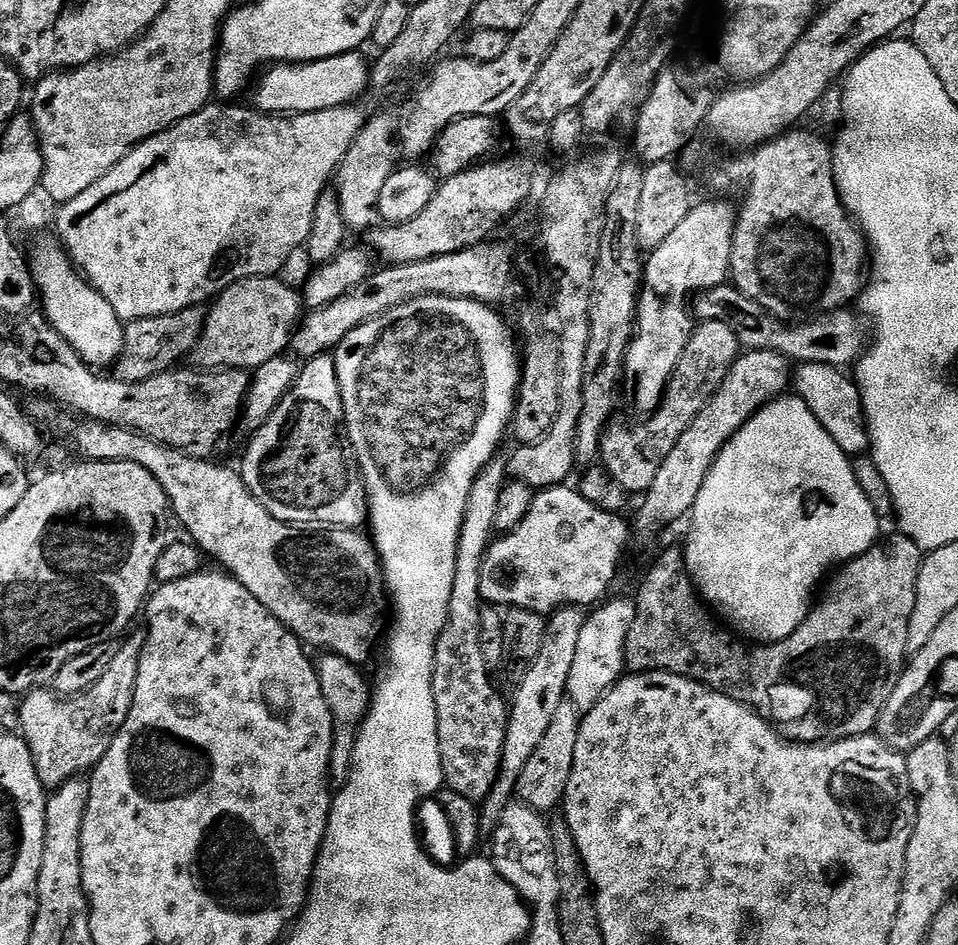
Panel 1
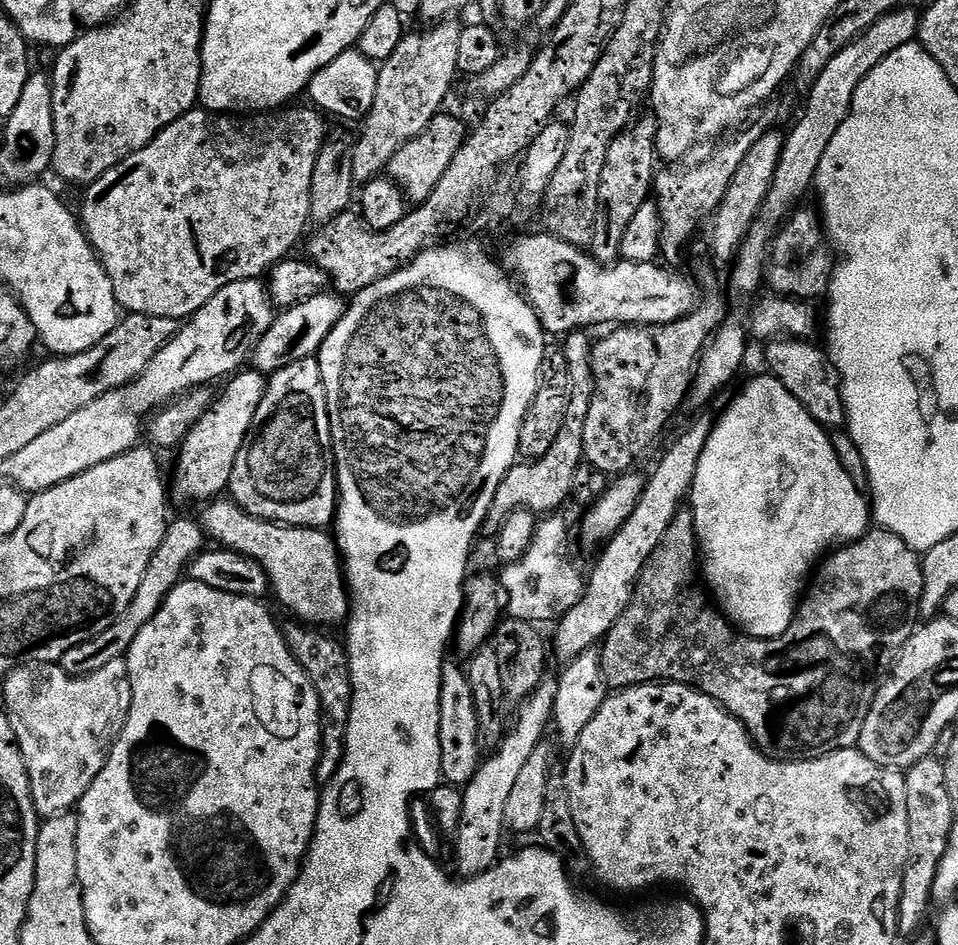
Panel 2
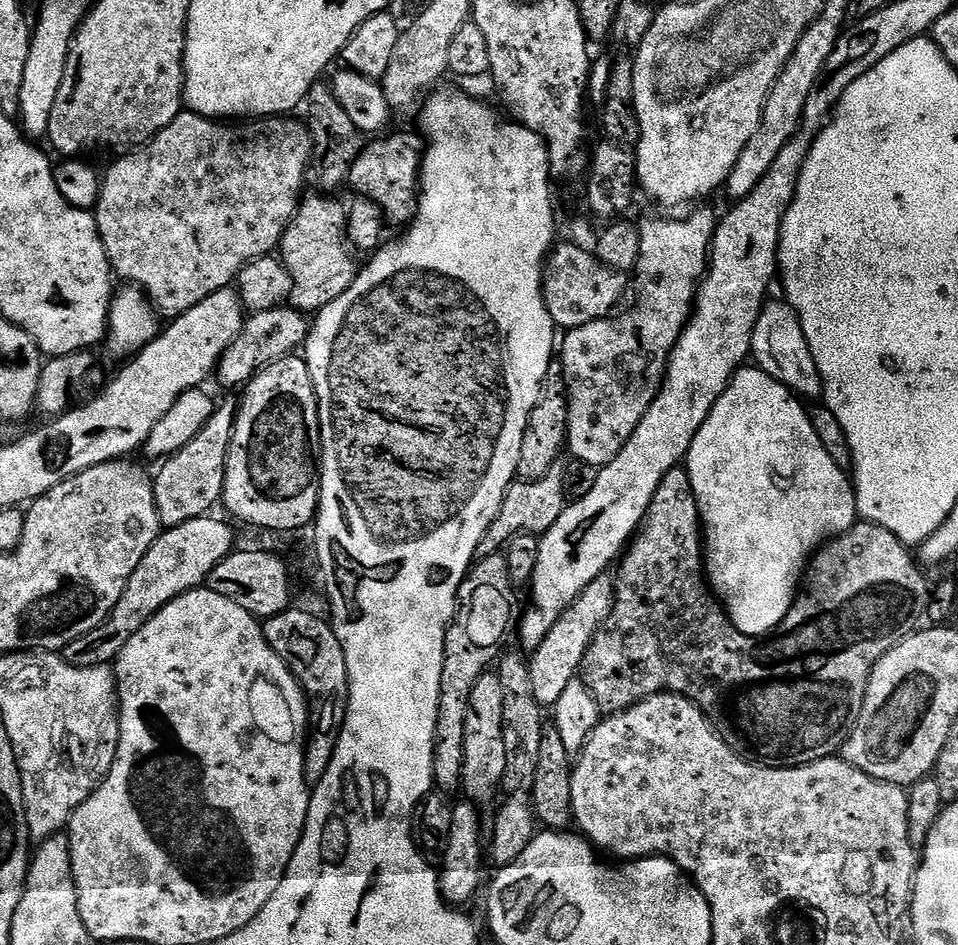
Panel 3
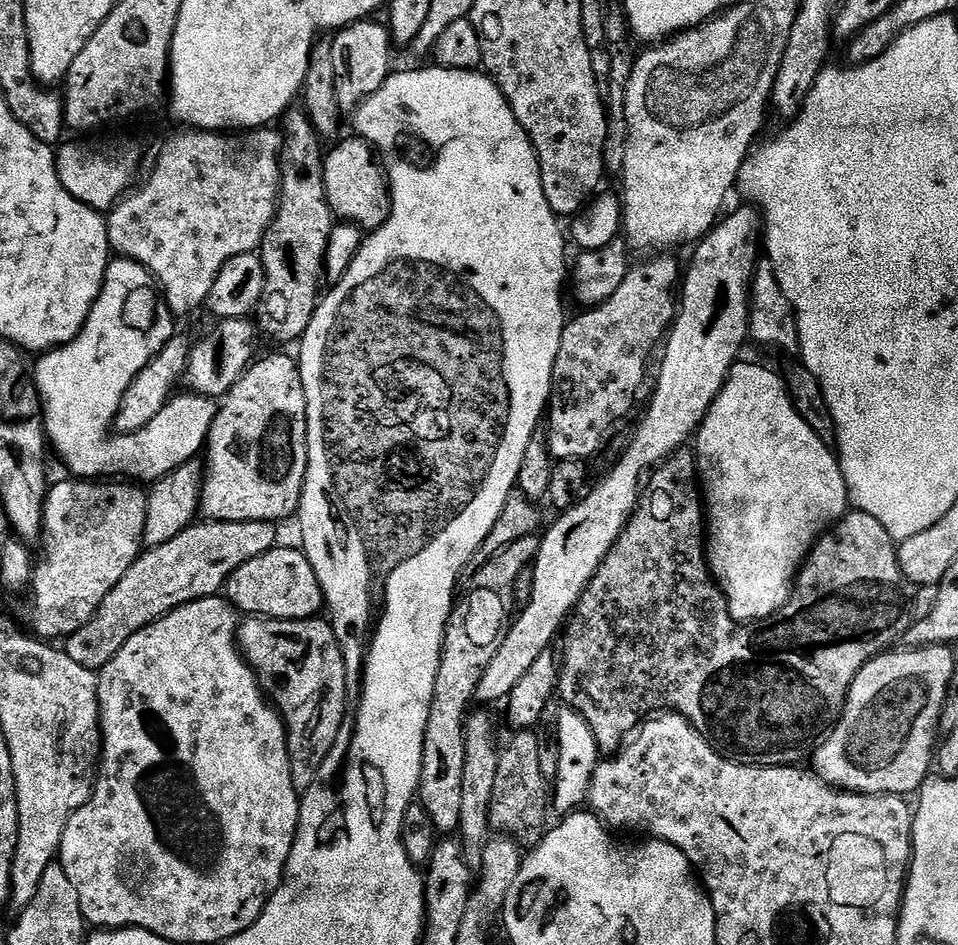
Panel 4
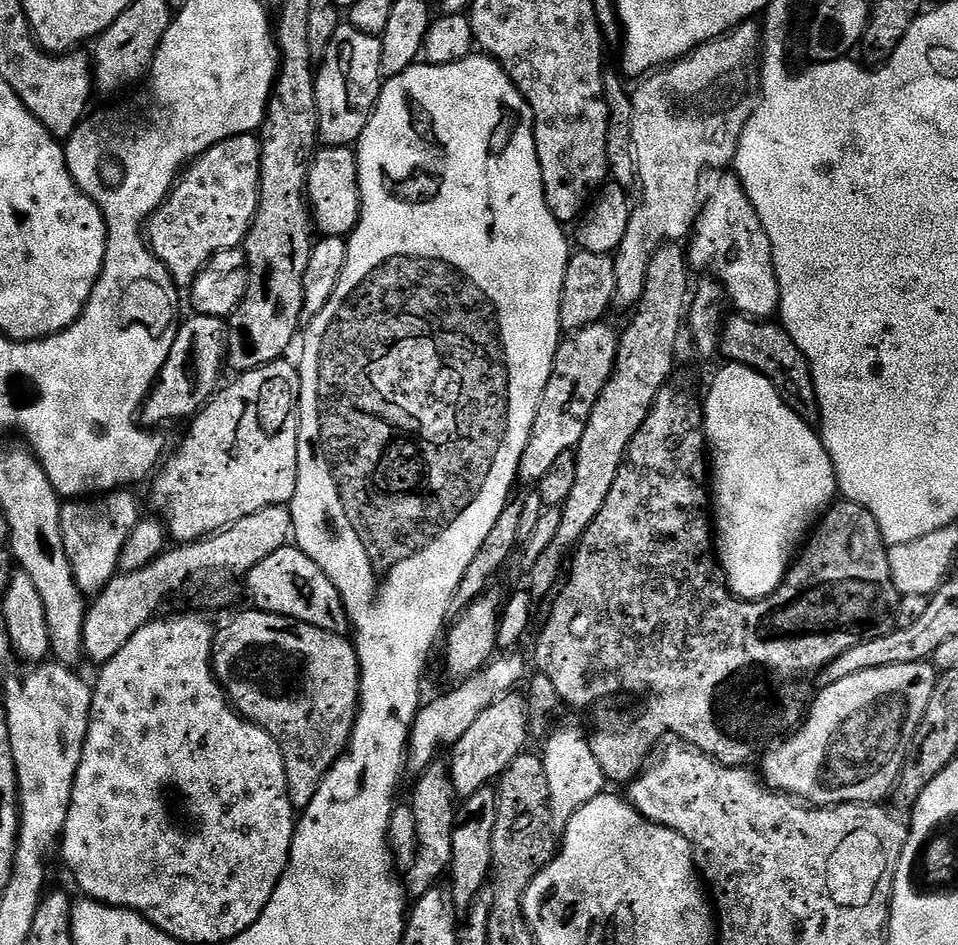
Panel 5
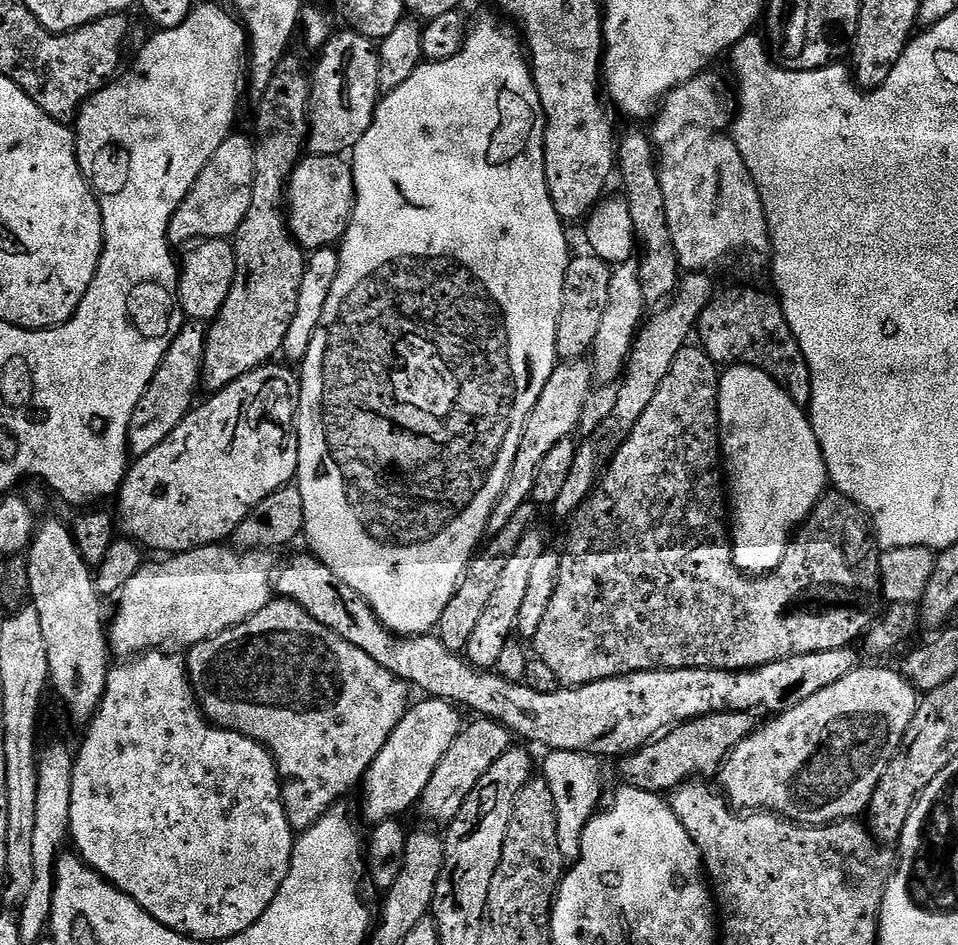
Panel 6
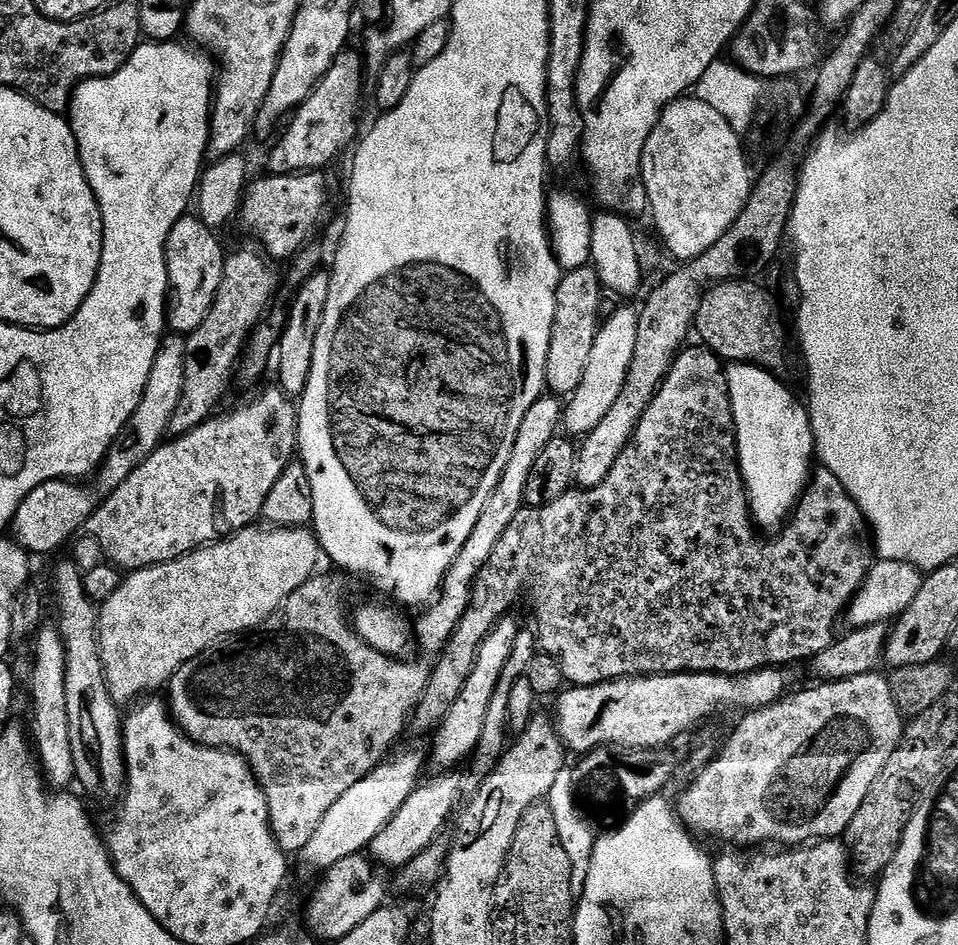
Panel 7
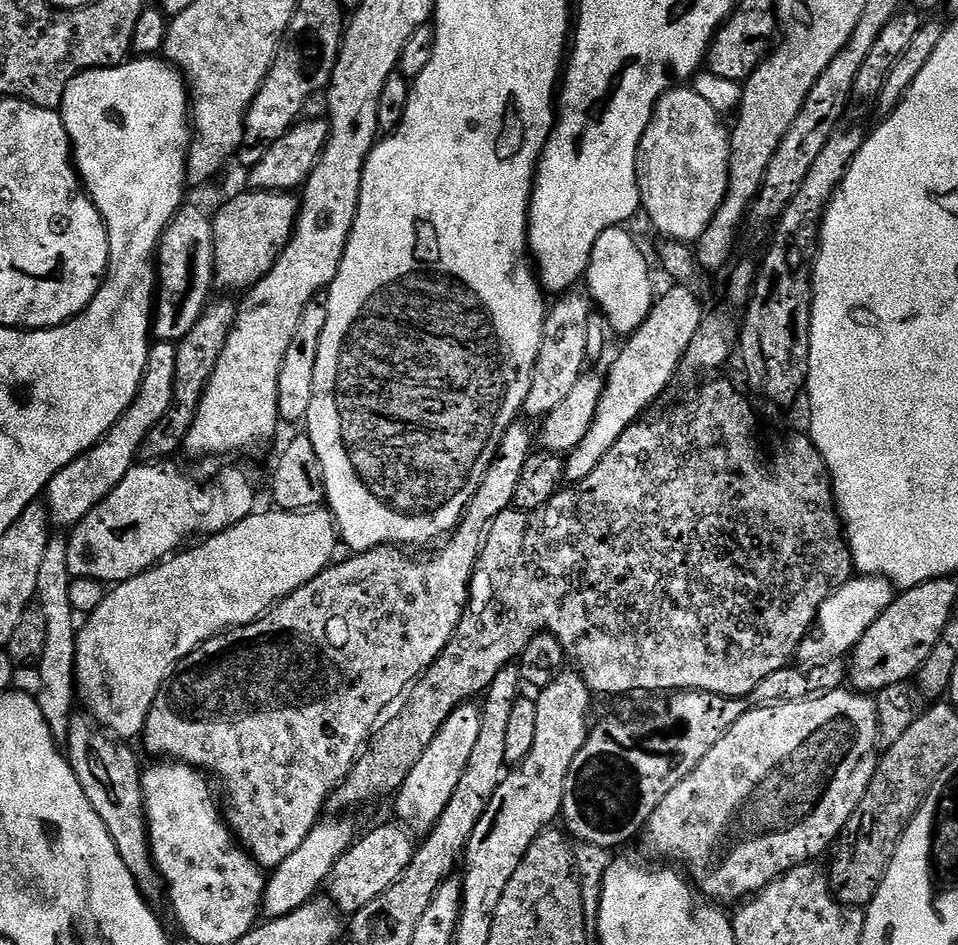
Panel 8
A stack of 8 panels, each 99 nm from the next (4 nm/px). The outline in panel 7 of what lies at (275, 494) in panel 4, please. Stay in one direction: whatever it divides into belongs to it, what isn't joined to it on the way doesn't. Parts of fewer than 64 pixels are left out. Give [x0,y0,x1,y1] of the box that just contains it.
[74,386,298,570]

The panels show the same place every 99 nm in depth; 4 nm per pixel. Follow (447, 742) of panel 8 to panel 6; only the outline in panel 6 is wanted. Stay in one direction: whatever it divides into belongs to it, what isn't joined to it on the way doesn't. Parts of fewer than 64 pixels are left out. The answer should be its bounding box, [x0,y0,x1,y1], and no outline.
[466,530,546,670]

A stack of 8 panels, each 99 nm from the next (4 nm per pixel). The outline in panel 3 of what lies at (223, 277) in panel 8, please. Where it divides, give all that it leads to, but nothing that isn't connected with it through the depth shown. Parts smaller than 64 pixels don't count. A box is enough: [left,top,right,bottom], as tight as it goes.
[348,132,425,225]

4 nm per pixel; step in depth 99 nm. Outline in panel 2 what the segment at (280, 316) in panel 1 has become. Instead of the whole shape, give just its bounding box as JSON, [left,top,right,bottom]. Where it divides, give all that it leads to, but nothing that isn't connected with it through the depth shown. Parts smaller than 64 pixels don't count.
[2,279,274,494]

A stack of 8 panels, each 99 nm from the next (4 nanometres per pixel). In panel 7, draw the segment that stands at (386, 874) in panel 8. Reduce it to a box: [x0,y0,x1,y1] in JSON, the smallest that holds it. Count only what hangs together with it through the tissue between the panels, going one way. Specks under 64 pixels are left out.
[370,774,464,870]

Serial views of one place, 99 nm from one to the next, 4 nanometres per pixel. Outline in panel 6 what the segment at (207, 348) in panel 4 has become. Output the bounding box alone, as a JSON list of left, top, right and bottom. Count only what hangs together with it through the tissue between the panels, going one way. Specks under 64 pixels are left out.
[128,322,208,458]

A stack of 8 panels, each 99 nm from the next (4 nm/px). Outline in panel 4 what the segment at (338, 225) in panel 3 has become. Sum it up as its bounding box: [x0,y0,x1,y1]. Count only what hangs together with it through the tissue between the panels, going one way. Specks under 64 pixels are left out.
[254,110,334,344]

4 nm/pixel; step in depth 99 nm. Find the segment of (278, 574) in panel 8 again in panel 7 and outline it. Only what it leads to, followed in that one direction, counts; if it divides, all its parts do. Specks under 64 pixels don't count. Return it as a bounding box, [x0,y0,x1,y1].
[99,526,322,706]

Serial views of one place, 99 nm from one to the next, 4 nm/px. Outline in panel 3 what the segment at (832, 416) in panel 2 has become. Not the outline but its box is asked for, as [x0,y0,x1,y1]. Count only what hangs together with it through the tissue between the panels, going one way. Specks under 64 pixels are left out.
[750,299,824,397]

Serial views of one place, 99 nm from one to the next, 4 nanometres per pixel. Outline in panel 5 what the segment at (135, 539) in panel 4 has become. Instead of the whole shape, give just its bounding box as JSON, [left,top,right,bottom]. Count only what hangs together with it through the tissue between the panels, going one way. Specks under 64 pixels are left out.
[60,490,142,594]

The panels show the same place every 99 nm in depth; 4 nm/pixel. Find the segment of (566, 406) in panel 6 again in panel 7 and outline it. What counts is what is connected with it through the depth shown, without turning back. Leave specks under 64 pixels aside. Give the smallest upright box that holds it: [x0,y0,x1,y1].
[414,395,562,654]

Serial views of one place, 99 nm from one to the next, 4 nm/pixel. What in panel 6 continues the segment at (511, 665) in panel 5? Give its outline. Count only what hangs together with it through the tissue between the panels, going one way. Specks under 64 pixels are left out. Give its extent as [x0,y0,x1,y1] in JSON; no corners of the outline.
[362,698,462,825]

